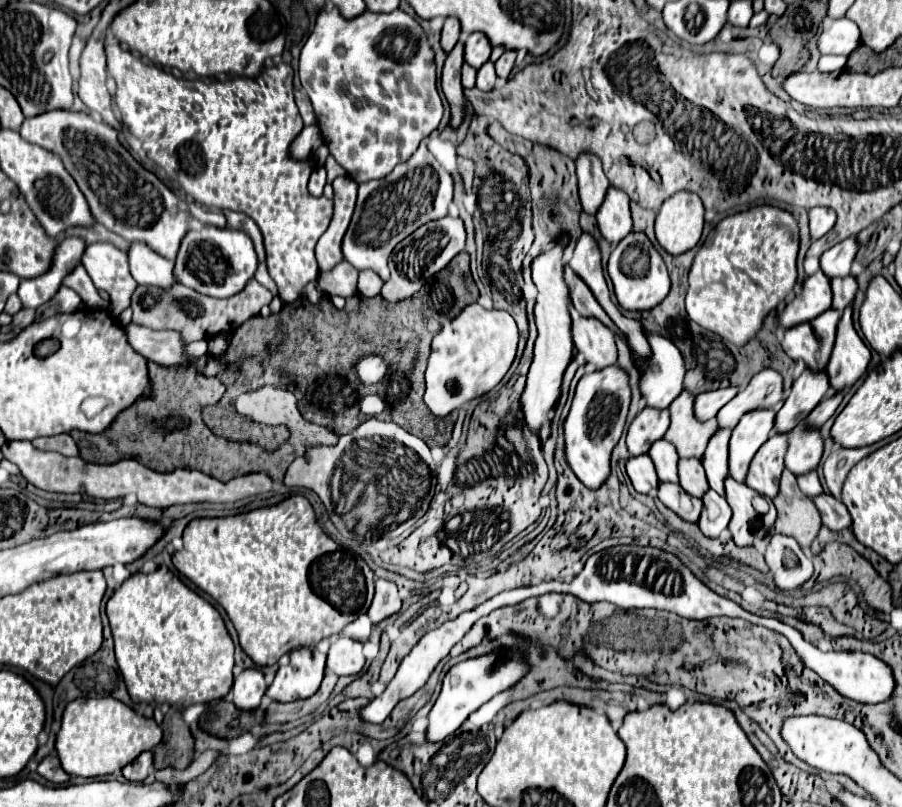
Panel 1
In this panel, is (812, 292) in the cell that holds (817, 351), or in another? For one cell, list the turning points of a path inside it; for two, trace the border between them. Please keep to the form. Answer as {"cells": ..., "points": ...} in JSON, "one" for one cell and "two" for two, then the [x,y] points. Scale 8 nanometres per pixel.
{"cells":"two","points":[[785,328],[798,325],[799,323],[812,321],[815,317],[818,317],[819,315],[821,315],[821,313],[824,313],[827,309],[832,308]]}

